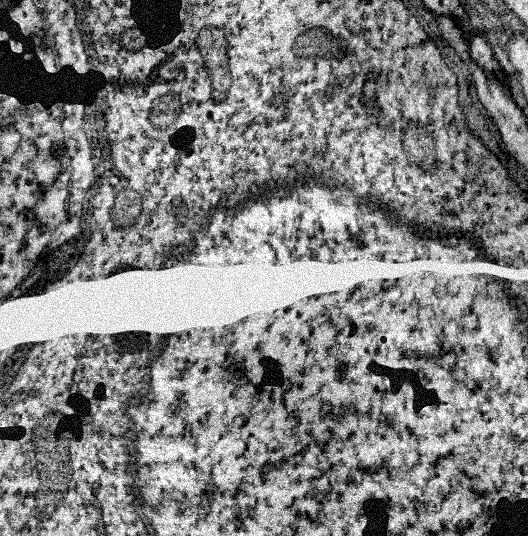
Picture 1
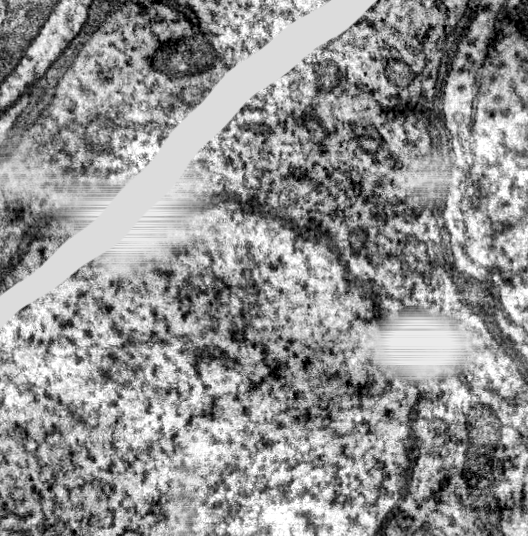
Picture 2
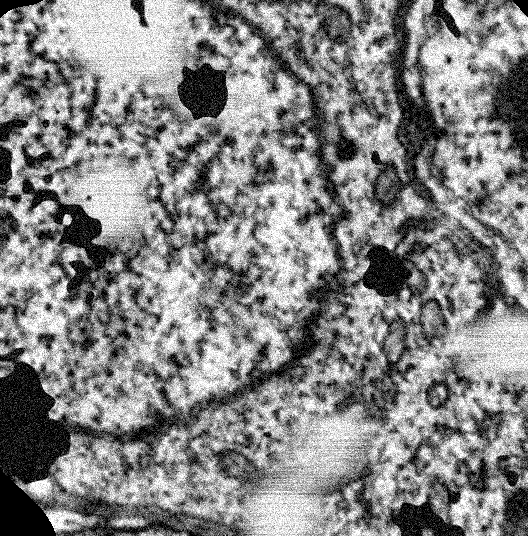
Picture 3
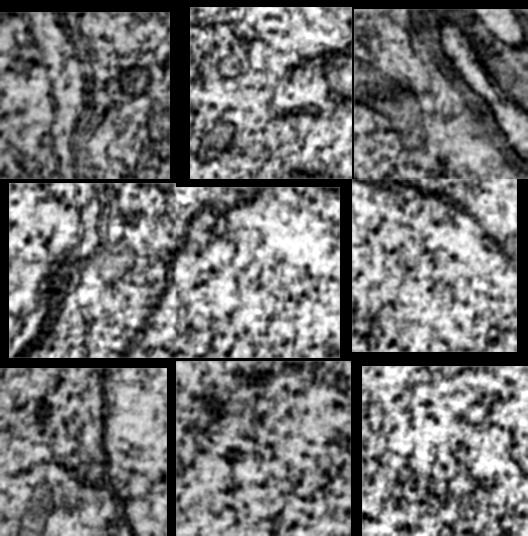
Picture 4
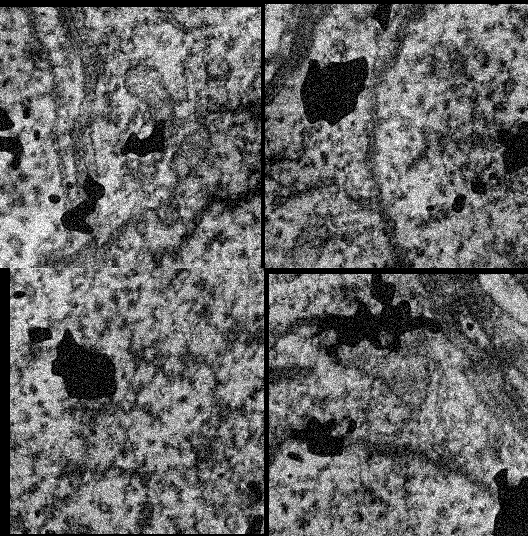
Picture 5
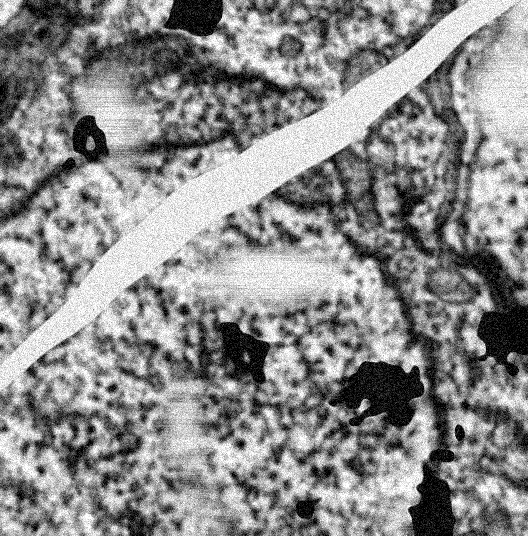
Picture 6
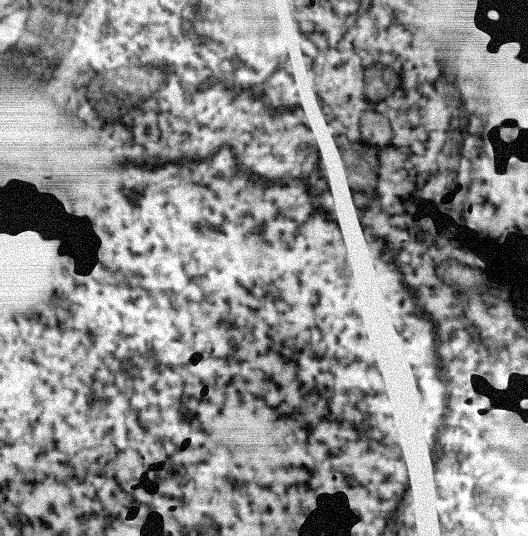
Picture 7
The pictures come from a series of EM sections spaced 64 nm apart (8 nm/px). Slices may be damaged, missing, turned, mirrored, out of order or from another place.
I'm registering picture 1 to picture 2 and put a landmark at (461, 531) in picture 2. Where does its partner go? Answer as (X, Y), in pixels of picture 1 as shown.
(72, 532)

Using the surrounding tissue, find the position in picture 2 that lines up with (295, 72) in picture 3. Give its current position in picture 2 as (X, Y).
(421, 409)

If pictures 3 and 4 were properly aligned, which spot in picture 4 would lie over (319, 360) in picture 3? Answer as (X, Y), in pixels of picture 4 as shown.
(294, 168)

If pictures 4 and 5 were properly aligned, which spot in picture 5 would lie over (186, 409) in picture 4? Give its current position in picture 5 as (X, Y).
(452, 141)

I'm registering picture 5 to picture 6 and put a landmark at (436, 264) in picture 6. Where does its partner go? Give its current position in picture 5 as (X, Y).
(97, 260)

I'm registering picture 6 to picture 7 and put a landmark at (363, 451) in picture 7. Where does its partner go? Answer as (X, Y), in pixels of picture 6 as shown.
(389, 465)

